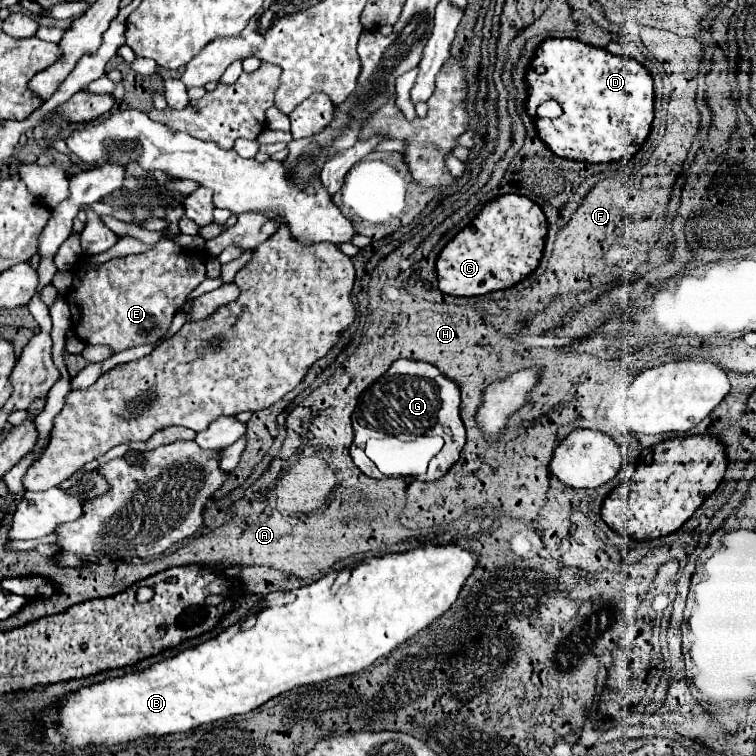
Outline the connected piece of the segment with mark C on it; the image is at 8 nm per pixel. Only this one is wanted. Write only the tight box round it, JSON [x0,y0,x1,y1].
[436,195,546,297]

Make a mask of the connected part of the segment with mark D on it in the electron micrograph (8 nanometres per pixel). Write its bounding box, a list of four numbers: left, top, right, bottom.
[526,39,654,163]

